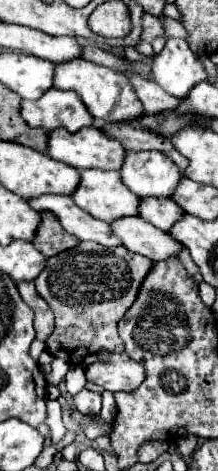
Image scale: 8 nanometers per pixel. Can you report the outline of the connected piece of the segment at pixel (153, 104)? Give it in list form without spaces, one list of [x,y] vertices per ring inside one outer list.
[[[125,73],[127,77],[131,77],[131,83],[139,95],[139,99],[143,101],[143,105],[147,107],[147,113],[151,115],[161,115],[167,111],[175,111],[179,107],[179,99],[175,99],[173,95],[169,95],[167,91],[163,91],[157,83],[153,81],[143,81],[141,77],[135,77],[133,73]]]

